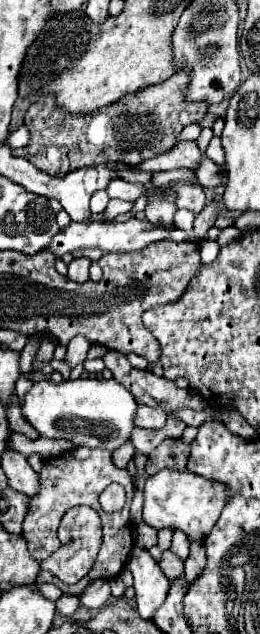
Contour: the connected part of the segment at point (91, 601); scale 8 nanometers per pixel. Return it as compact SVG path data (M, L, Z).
M93 580L85 592L79 596L81 604L85 608L93 608L93 610L99 610L103 608L111 598L111 588L109 588L109 582L107 580Z

